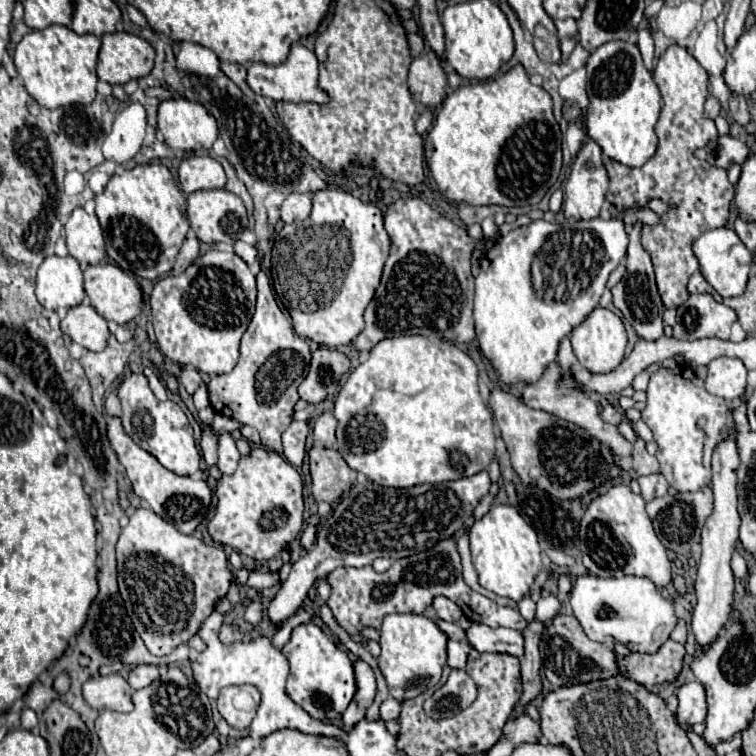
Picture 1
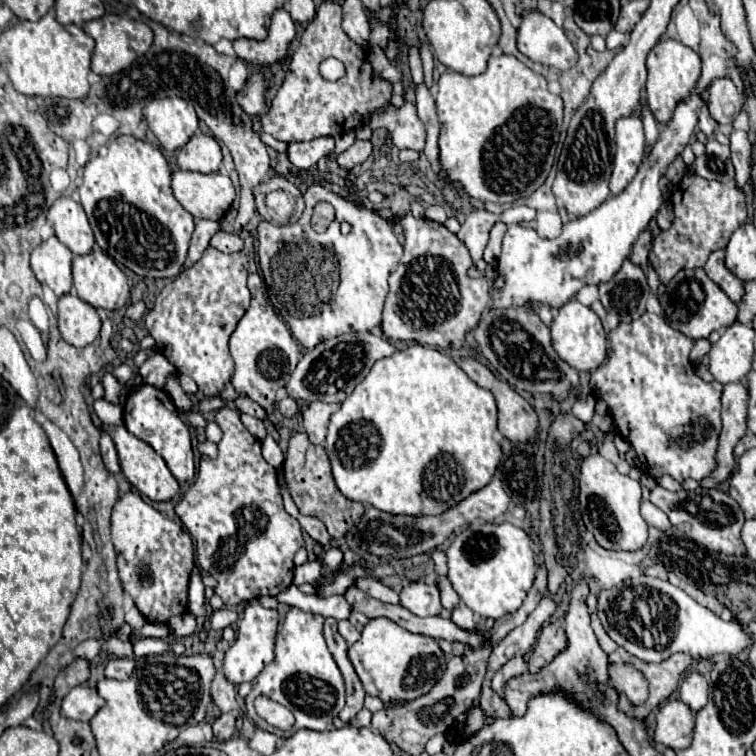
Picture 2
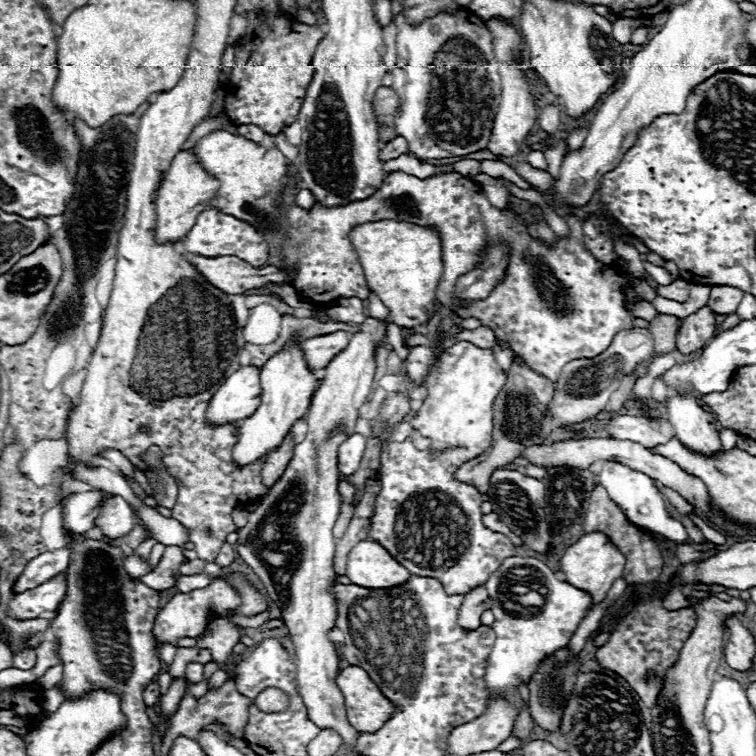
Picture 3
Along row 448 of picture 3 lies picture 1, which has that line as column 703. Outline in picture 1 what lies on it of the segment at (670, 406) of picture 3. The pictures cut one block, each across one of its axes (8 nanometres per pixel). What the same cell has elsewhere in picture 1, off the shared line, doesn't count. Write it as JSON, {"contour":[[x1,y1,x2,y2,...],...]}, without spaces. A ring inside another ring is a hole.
{"contour":[[692,680,684,682,678,692,678,710,676,710,676,722,682,728,690,728,698,722,704,722,706,718,706,694,702,690,702,684]]}

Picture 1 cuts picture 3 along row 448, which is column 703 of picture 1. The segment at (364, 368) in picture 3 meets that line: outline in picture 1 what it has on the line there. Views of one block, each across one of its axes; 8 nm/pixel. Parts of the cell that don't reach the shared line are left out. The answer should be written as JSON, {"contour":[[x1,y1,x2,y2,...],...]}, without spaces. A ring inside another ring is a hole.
{"contour":[[692,294,682,306,676,308,676,324,674,324,674,336,682,340,700,340,700,338,730,338,730,326,736,322,736,312,722,302,716,302,710,294]]}

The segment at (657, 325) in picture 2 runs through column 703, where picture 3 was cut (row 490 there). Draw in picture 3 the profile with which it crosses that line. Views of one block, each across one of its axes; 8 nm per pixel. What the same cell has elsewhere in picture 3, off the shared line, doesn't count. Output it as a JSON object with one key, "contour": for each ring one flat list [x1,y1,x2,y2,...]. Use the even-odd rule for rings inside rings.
{"contour":[[458,342,448,346,440,358,428,370,424,388,428,396,422,408,406,418,406,422,422,436,430,438,428,450,418,450,410,438,404,442,382,442,380,450,380,492,374,504,374,516,370,516,370,540,378,540,394,560,398,560,414,576,434,576,446,594,466,594,470,588,484,584,500,564,516,556,516,546,508,536,492,532,482,526,482,494,460,480,454,480,454,472,468,460,478,458,492,442,492,402,506,382,506,374,492,356,492,350,482,350,470,342]]}

